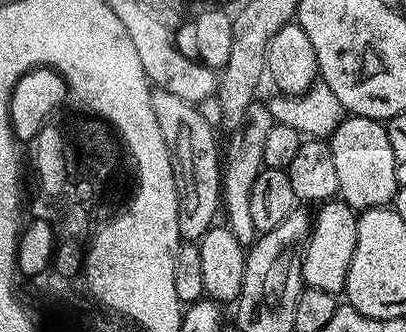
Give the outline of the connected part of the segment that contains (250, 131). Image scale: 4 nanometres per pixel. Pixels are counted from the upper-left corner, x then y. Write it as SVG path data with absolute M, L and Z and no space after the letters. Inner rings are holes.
M265 102L250 103L244 113L242 124L235 131L229 132L230 140L224 143L224 154L220 159L222 165L221 210L224 212L224 223L229 227L232 237L236 237L244 245L253 244L256 238L251 212L252 184L263 169L264 141L268 138L268 129L272 129L274 125L274 118Z

